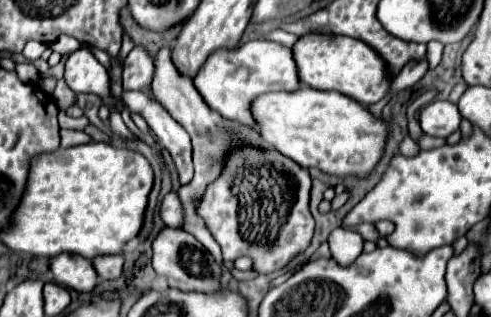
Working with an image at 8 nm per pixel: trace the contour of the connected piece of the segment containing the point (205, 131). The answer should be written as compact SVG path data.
M161 49L159 55L157 55L157 61L155 61L155 75L153 75L153 83L151 83L151 89L153 89L153 97L157 103L161 103L167 113L191 135L191 143L193 143L193 167L195 167L195 177L189 185L183 185L177 195L179 195L179 201L181 201L181 207L183 207L183 229L191 235L195 235L201 245L205 245L209 249L209 253L219 261L219 265L223 263L221 259L221 249L217 245L217 241L213 239L213 235L207 231L207 227L201 227L201 217L195 215L195 209L197 209L197 199L203 197L203 191L219 179L219 175L223 173L223 165L225 165L225 159L227 155L233 151L233 149L241 149L241 147L255 147L255 149L261 149L261 151L267 151L267 143L261 139L259 133L255 133L249 125L243 125L239 121L231 121L231 119L225 119L221 117L219 113L215 113L213 109L207 107L207 103L203 101L203 97L199 95L199 91L195 89L193 81L189 77L183 77L177 67L173 65L171 61L171 51L169 49Z

